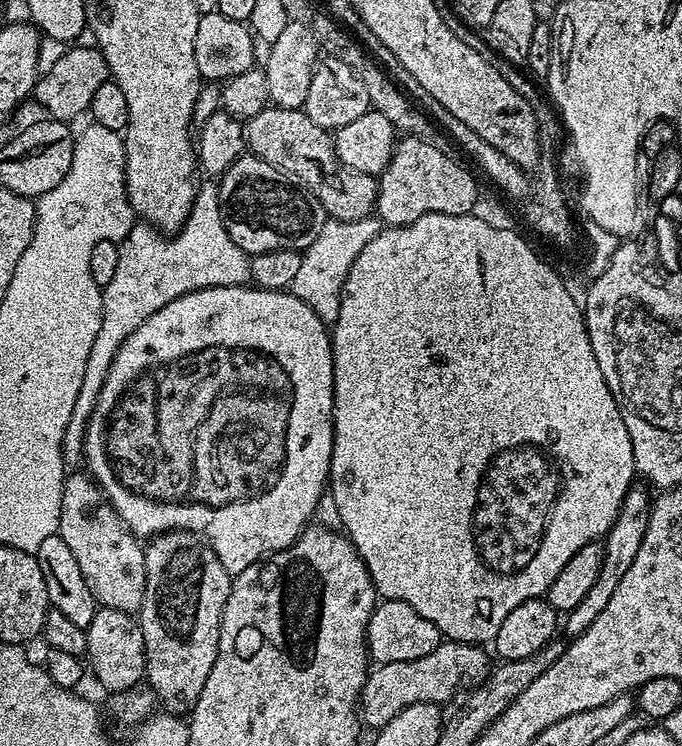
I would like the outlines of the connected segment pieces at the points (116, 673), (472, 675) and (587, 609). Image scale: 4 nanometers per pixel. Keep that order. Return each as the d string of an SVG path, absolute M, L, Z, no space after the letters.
M97 607L94 618L87 628L88 651L86 653L87 663L90 665L90 672L96 675L96 680L111 694L128 694L133 691L136 683L145 679L144 667L148 659L144 649L144 639L140 629L140 621L135 615L123 612L122 610L110 610L109 608Z
M442 642L426 658L414 658L410 662L390 662L373 667L368 674L368 681L360 691L358 715L369 728L379 730L394 718L406 706L418 702L430 702L443 705L459 688L465 690L479 686L490 675L490 663L485 649L479 644L458 644Z
M633 486L628 489L626 498L620 507L618 518L612 523L612 529L608 531L607 536L603 537L604 561L602 562L602 570L598 574L597 580L594 581L594 586L590 586L586 598L582 598L582 602L578 604L575 610L567 613L565 620L568 621L565 624L563 621L562 632L563 635L565 632L568 638L581 636L590 624L598 618L598 614L602 614L602 610L606 610L606 605L610 602L618 582L622 582L626 570L630 570L630 562L634 562L634 554L638 554L638 546L642 546L642 538L646 534L646 526L648 525L650 495L648 496L647 492L649 489L644 488Z

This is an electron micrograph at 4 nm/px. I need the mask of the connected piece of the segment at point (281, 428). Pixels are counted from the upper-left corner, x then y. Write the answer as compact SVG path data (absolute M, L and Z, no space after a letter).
M235 284L234 286L214 286L213 288L199 288L193 292L182 294L178 298L174 298L166 306L162 306L162 310L158 310L150 318L146 318L132 331L131 334L122 342L122 346L117 350L116 356L112 359L112 365L108 371L107 378L104 379L104 385L100 387L100 395L94 401L96 409L92 412L92 417L88 420L88 429L84 432L84 460L87 471L93 480L100 486L100 491L104 493L109 504L118 514L118 518L122 518L122 522L126 525L137 538L151 538L159 536L162 532L171 532L177 526L182 526L183 531L194 532L203 536L204 541L211 546L214 554L218 554L218 558L222 562L222 566L226 566L226 570L230 574L235 574L246 570L251 564L263 561L274 552L280 552L284 548L288 548L300 536L305 528L309 527L312 515L316 512L316 507L320 504L320 495L325 495L326 489L330 484L329 466L332 461L332 399L334 398L334 362L332 361L332 337L330 335L329 325L322 318L318 318L318 314L314 310L310 310L310 306L306 306L306 302L302 302L302 298L292 295L288 290L273 290L270 288L262 288L259 286L245 286L243 284Z

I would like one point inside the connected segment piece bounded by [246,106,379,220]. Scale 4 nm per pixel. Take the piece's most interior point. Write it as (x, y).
(286, 137)

